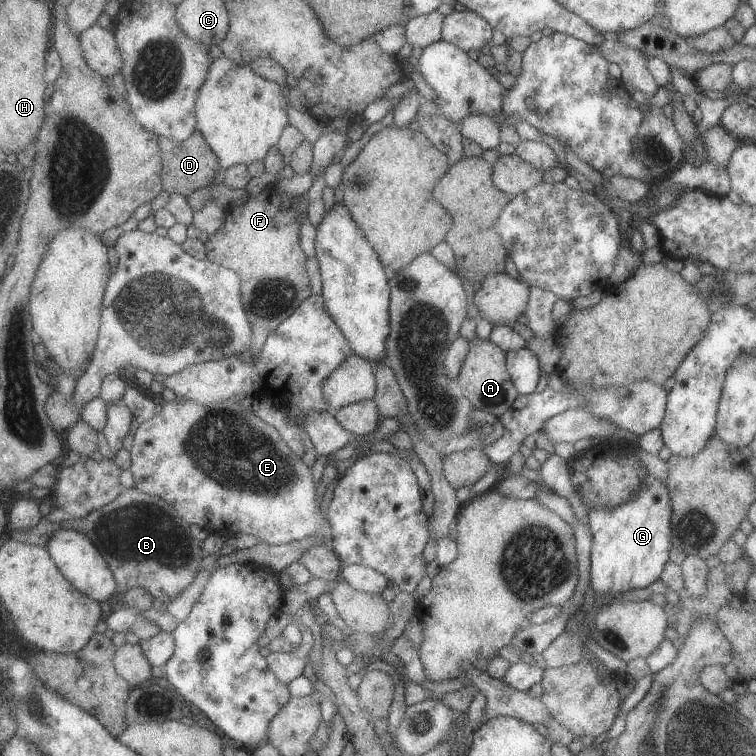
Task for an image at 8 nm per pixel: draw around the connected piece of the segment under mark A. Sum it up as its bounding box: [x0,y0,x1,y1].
[457,338,518,418]

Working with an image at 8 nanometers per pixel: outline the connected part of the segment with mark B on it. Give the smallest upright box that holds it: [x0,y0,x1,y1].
[8,486,207,605]

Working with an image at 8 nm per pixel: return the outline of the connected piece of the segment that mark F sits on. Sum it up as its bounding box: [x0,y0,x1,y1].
[205,184,314,356]

